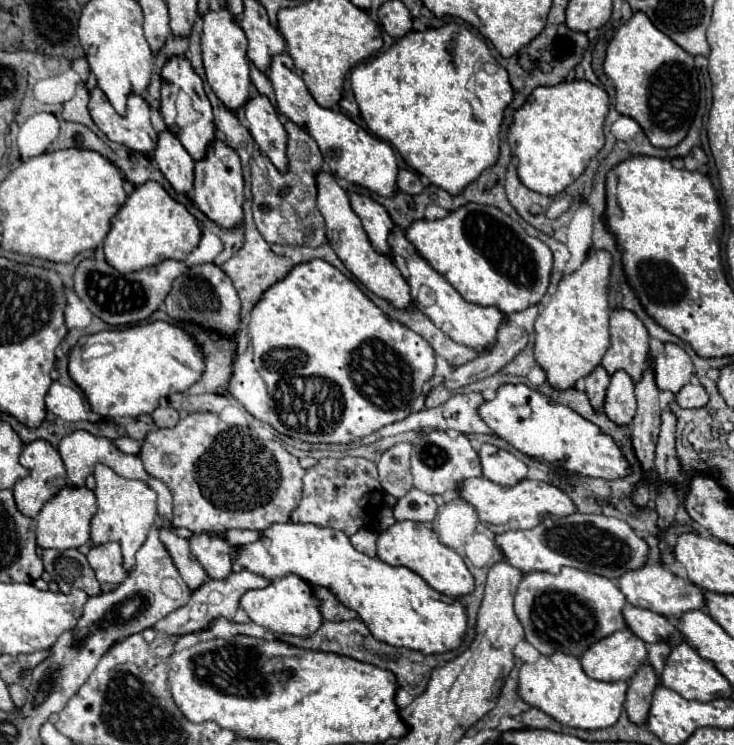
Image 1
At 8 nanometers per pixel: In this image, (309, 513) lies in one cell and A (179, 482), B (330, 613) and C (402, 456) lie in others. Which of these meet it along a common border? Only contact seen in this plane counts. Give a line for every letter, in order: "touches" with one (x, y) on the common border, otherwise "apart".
A: touches (301, 495)
B: apart
C: touches (378, 479)

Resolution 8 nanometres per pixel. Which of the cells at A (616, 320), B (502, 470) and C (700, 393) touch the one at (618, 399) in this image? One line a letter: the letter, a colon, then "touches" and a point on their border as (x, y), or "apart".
A: touches (625, 372)
B: apart
C: apart

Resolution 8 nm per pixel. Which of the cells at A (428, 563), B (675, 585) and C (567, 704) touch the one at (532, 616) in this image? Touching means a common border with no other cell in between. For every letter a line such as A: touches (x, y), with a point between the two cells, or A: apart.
A: apart
B: touches (621, 591)
C: touches (560, 652)

